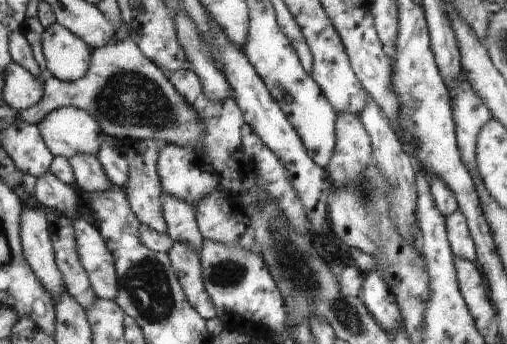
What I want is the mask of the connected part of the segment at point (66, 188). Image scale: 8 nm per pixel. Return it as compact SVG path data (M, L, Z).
M47 171L35 178L34 195L43 208L54 209L71 220L79 219L77 214L77 194L73 186L63 184L54 174Z

